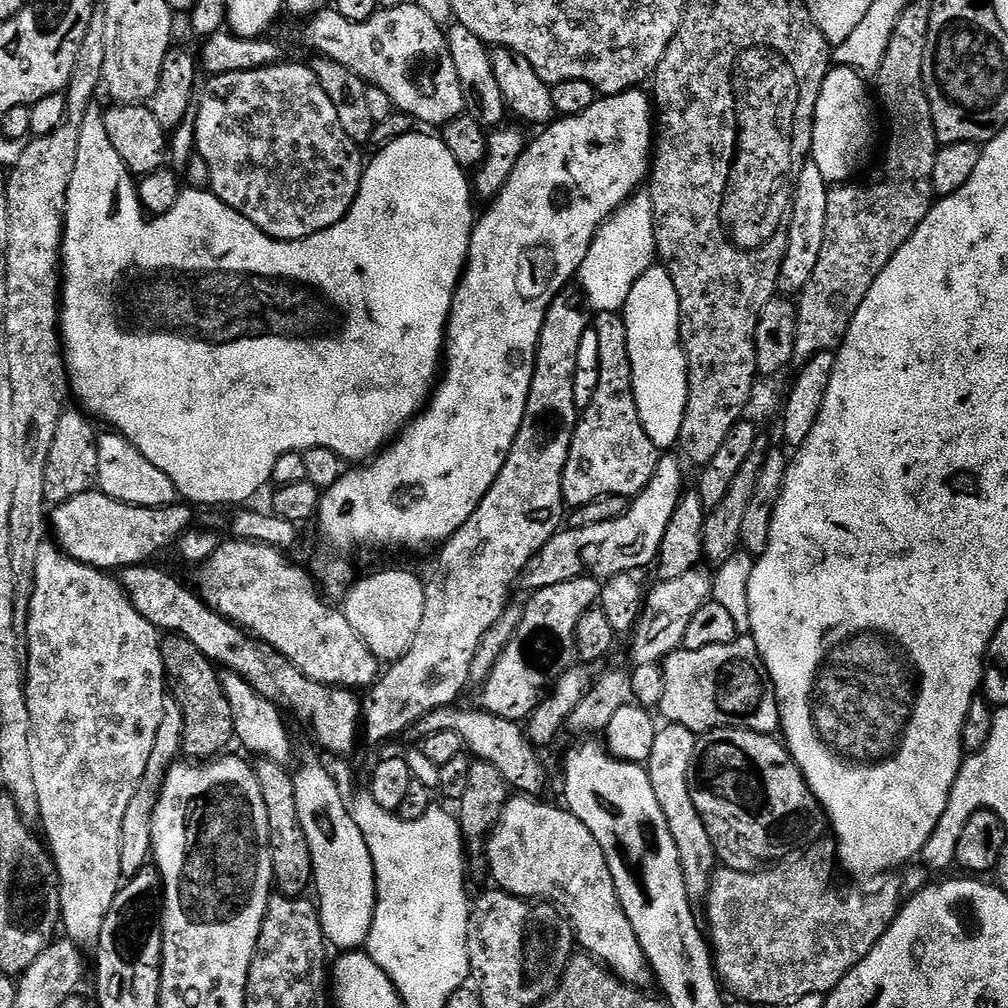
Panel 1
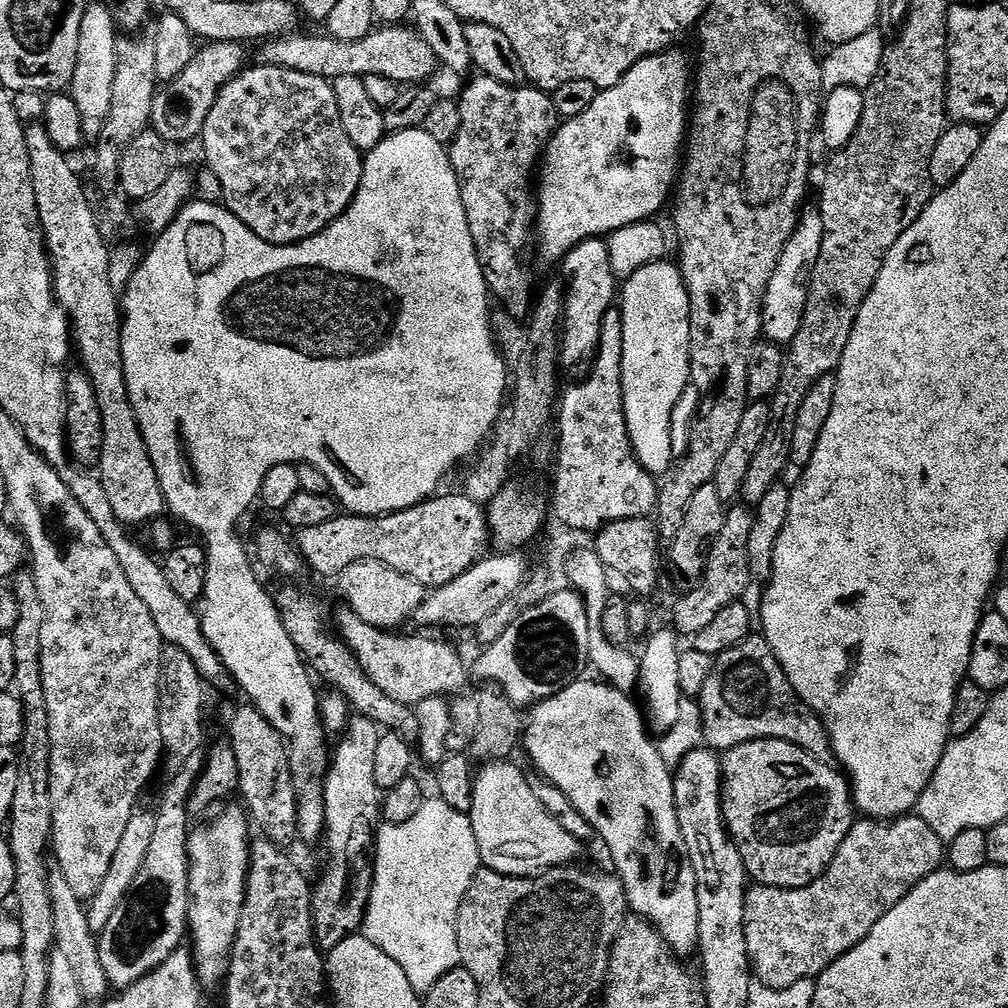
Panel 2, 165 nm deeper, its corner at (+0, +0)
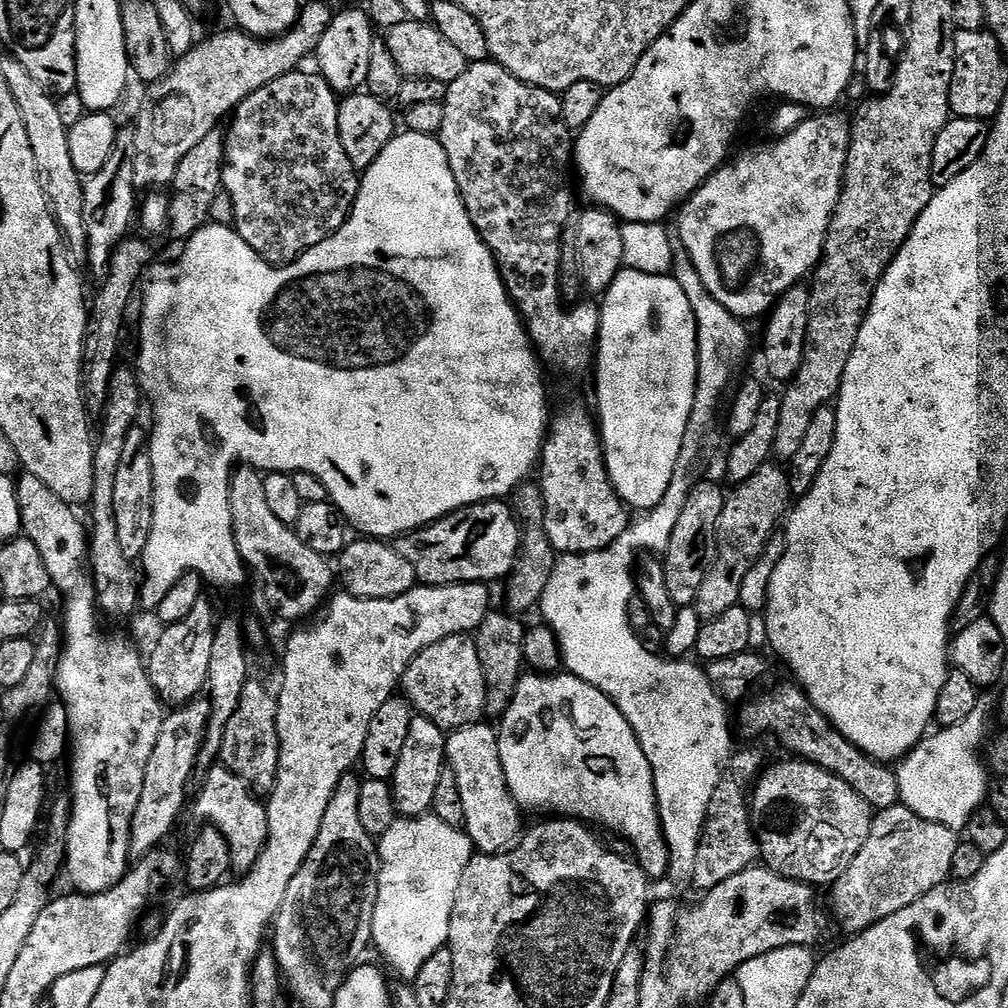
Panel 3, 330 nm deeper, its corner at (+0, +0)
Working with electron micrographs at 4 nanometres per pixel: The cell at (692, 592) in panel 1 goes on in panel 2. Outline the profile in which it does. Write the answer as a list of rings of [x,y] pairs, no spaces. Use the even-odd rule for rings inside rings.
[[[739,506],[727,509],[722,530],[718,538],[714,538],[708,561],[704,567],[704,577],[700,583],[688,592],[683,593],[676,604],[676,624],[674,628],[681,637],[695,638],[698,630],[703,630],[722,610],[722,606],[730,606],[735,600],[743,600],[746,586],[754,583],[750,574],[750,557],[746,554],[746,546],[750,543],[750,526],[754,526],[754,512],[751,507]]]

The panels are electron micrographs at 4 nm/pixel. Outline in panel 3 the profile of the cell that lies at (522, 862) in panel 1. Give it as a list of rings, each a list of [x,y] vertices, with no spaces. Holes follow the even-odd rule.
[[[488,722],[458,728],[446,736],[446,764],[458,778],[458,794],[462,794],[463,831],[472,839],[473,849],[484,854],[505,851],[515,845],[521,835],[522,809],[510,794],[506,774],[502,770],[497,729]]]

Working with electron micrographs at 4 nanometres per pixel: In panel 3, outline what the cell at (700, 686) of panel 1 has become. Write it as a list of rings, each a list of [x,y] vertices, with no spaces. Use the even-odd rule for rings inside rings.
[[[789,682],[781,688],[772,688],[769,692],[764,692],[761,696],[753,695],[740,709],[740,730],[738,732],[744,736],[776,736],[780,744],[785,744],[789,748],[789,753],[795,754],[801,760],[808,760],[812,764],[817,764],[822,770],[842,778],[850,790],[854,790],[870,807],[876,812],[884,812],[888,808],[901,803],[900,787],[896,777],[895,767],[889,766],[883,760],[875,760],[873,756],[868,756],[854,742],[850,742],[839,730],[834,727],[822,713],[816,709],[814,702],[804,693],[804,689],[795,683]]]

